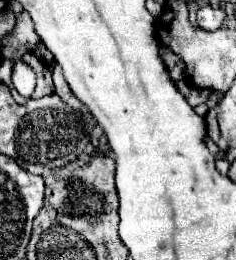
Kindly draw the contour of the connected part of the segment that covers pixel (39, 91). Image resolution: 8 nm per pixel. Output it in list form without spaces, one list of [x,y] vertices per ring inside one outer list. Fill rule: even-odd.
[[[27,52],[23,56],[23,62],[29,64],[35,70],[35,74],[37,74],[37,88],[33,92],[33,98],[41,98],[41,96],[53,94],[55,88],[53,88],[53,80],[51,80],[51,70],[33,52]]]

